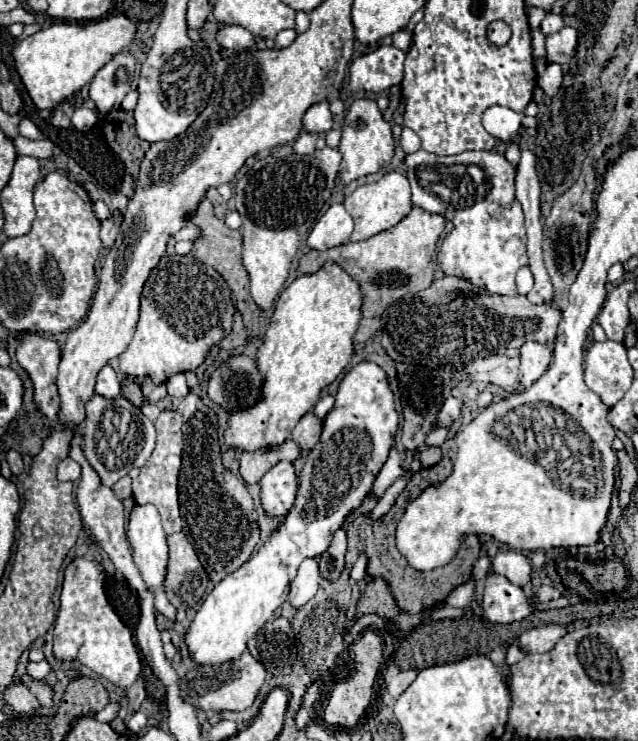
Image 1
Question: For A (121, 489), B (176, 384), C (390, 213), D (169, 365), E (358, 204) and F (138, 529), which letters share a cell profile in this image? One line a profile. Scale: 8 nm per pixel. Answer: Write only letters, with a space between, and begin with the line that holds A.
A
B
C E
D
F

